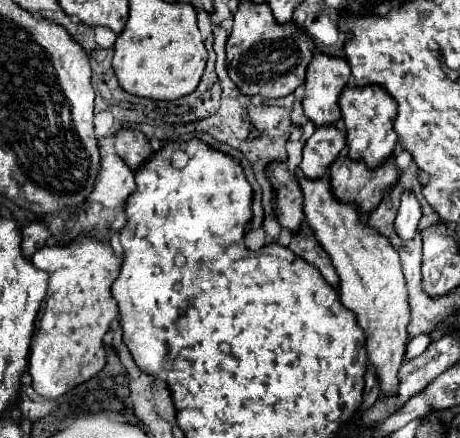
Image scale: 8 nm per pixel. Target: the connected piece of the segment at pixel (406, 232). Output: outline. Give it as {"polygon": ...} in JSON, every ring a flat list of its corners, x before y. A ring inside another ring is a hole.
{"polygon":[[406,189,406,191,402,193,400,207,398,207,398,215,396,215,396,221,394,221,396,233,398,233,402,239,412,239,412,237,416,235,420,217,422,217,422,209,420,209,418,199,416,199,416,195,414,195,412,191]]}

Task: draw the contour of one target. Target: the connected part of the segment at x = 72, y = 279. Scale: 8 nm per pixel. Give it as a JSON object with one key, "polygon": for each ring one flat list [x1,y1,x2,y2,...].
{"polygon":[[80,235,66,247,46,245,38,249,32,255,32,265,50,275,48,293,52,295,44,303,32,337,28,373,34,379,34,391,46,401,54,401,94,377,106,365,102,337,106,335,110,323,118,317,118,305,110,289,118,277,120,259,114,255,110,245]]}

